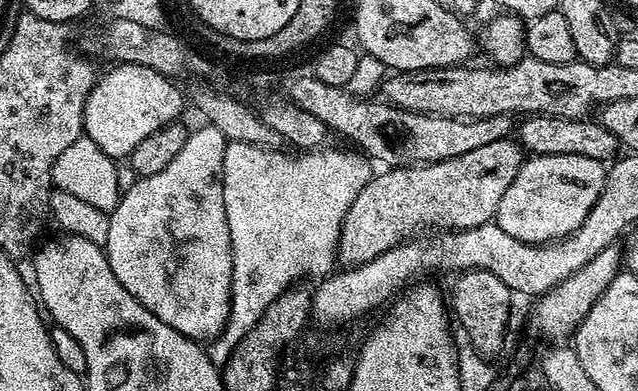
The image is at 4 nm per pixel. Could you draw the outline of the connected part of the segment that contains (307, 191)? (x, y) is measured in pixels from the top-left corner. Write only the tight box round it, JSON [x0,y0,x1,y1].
[206,143,374,369]

